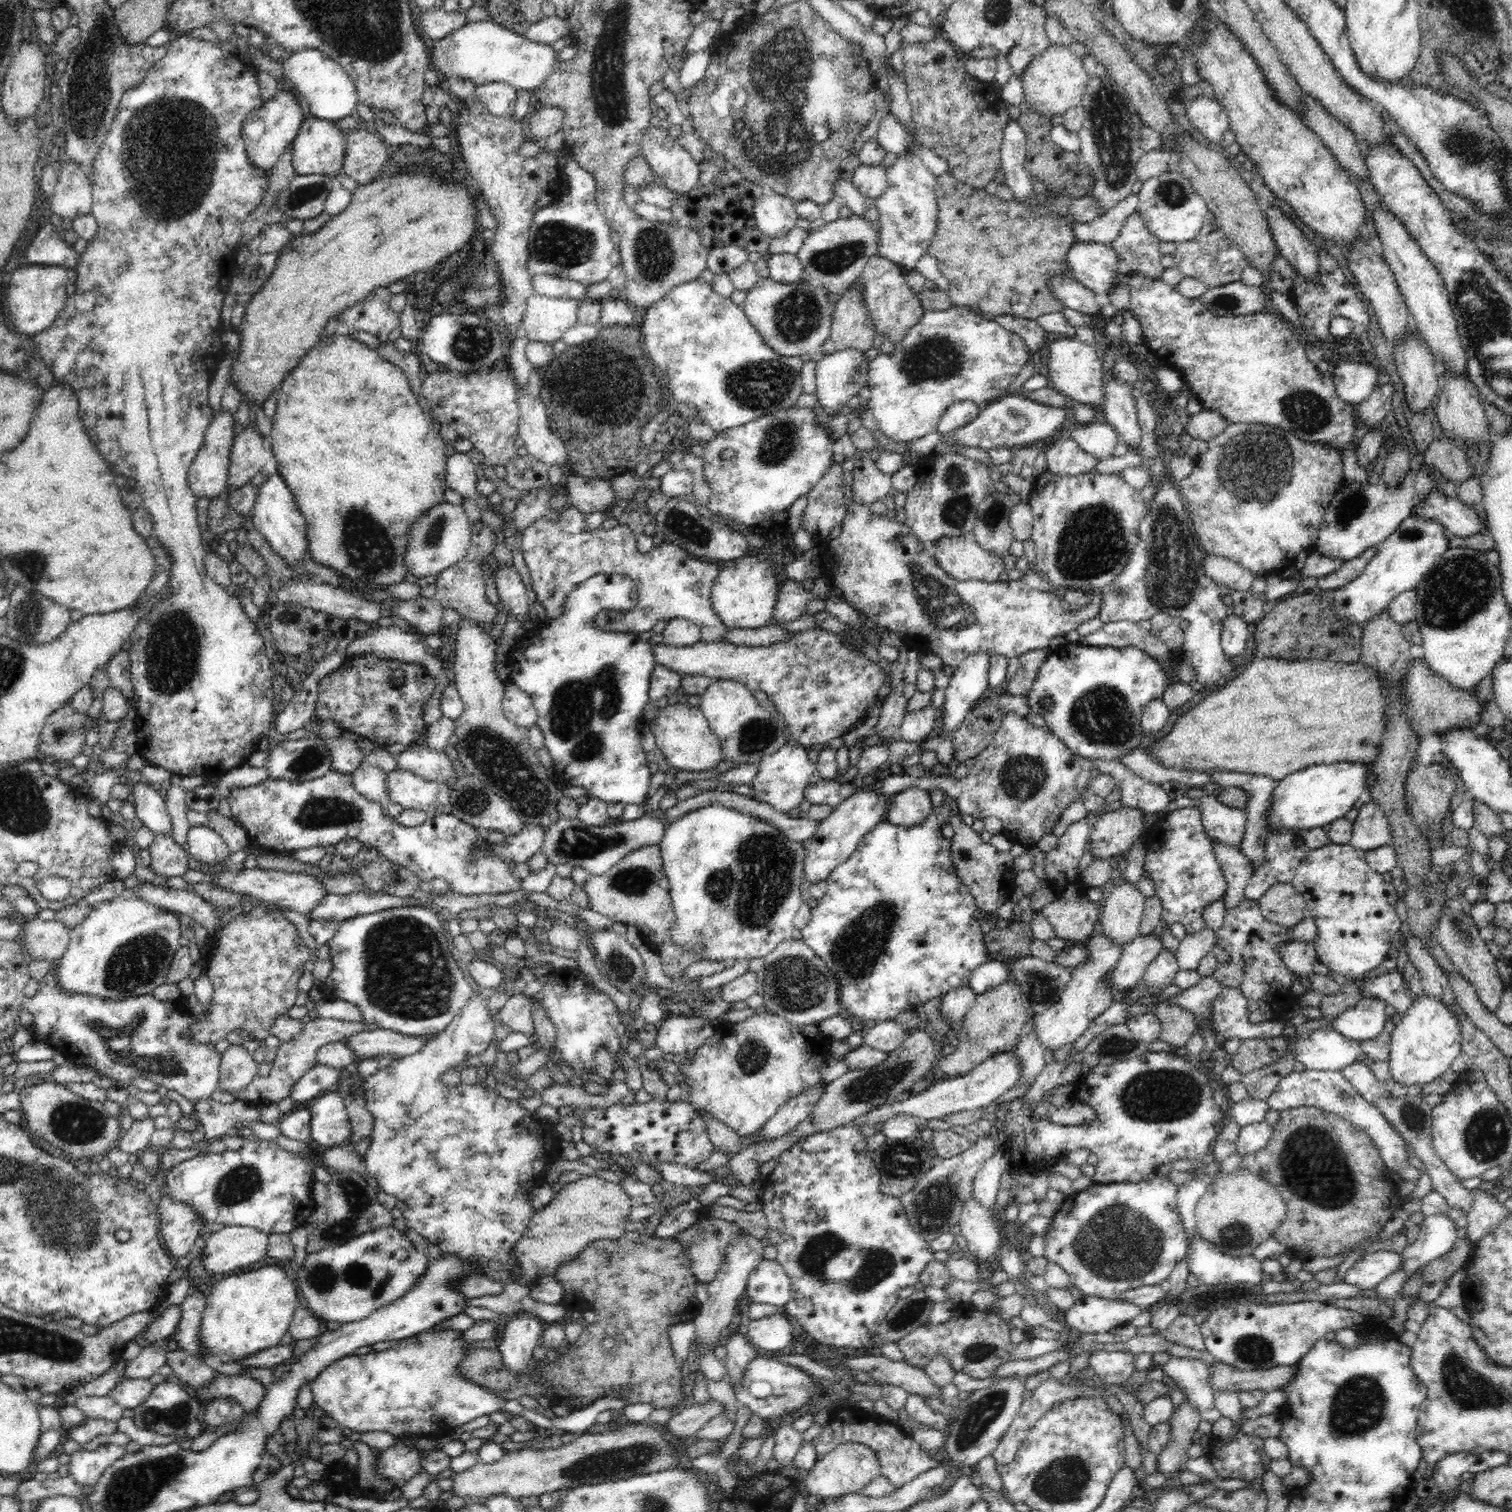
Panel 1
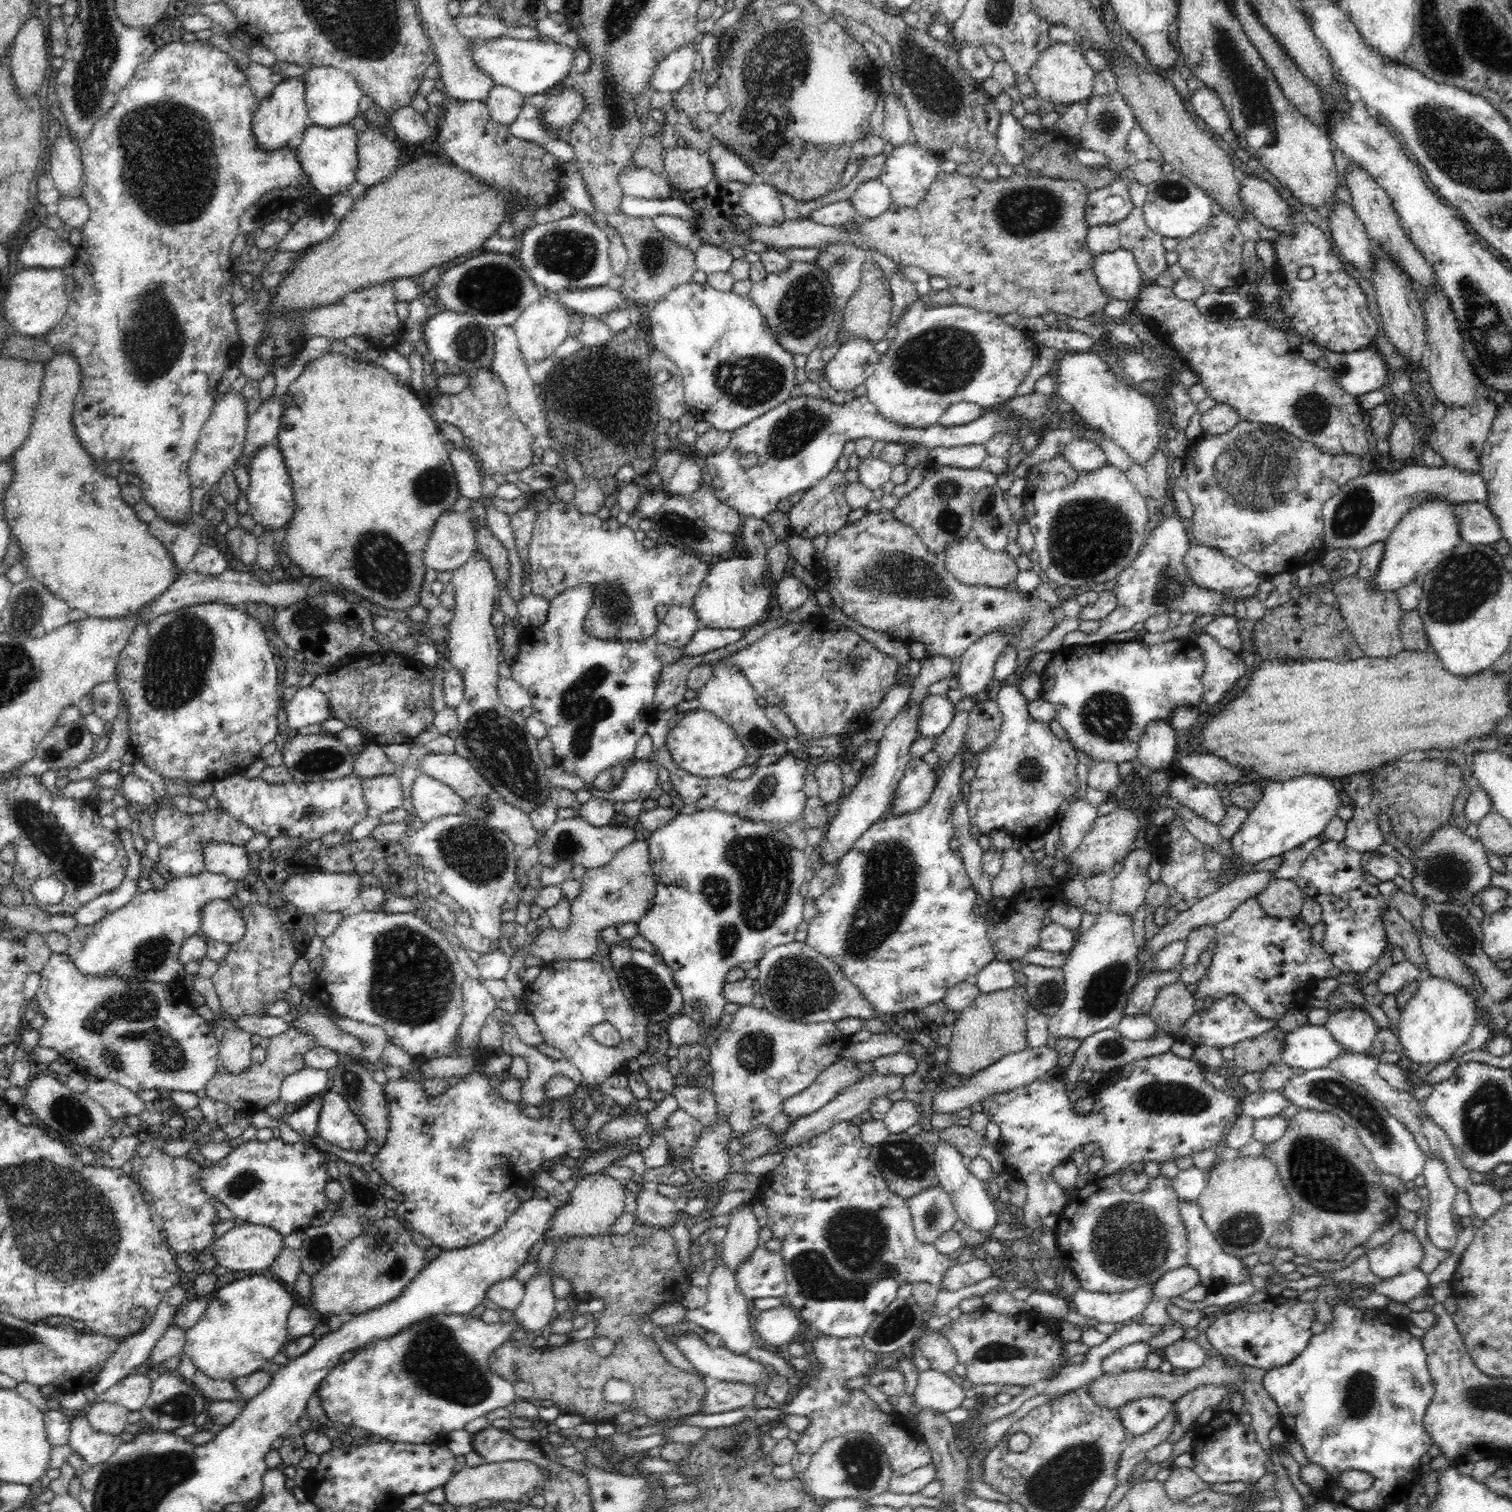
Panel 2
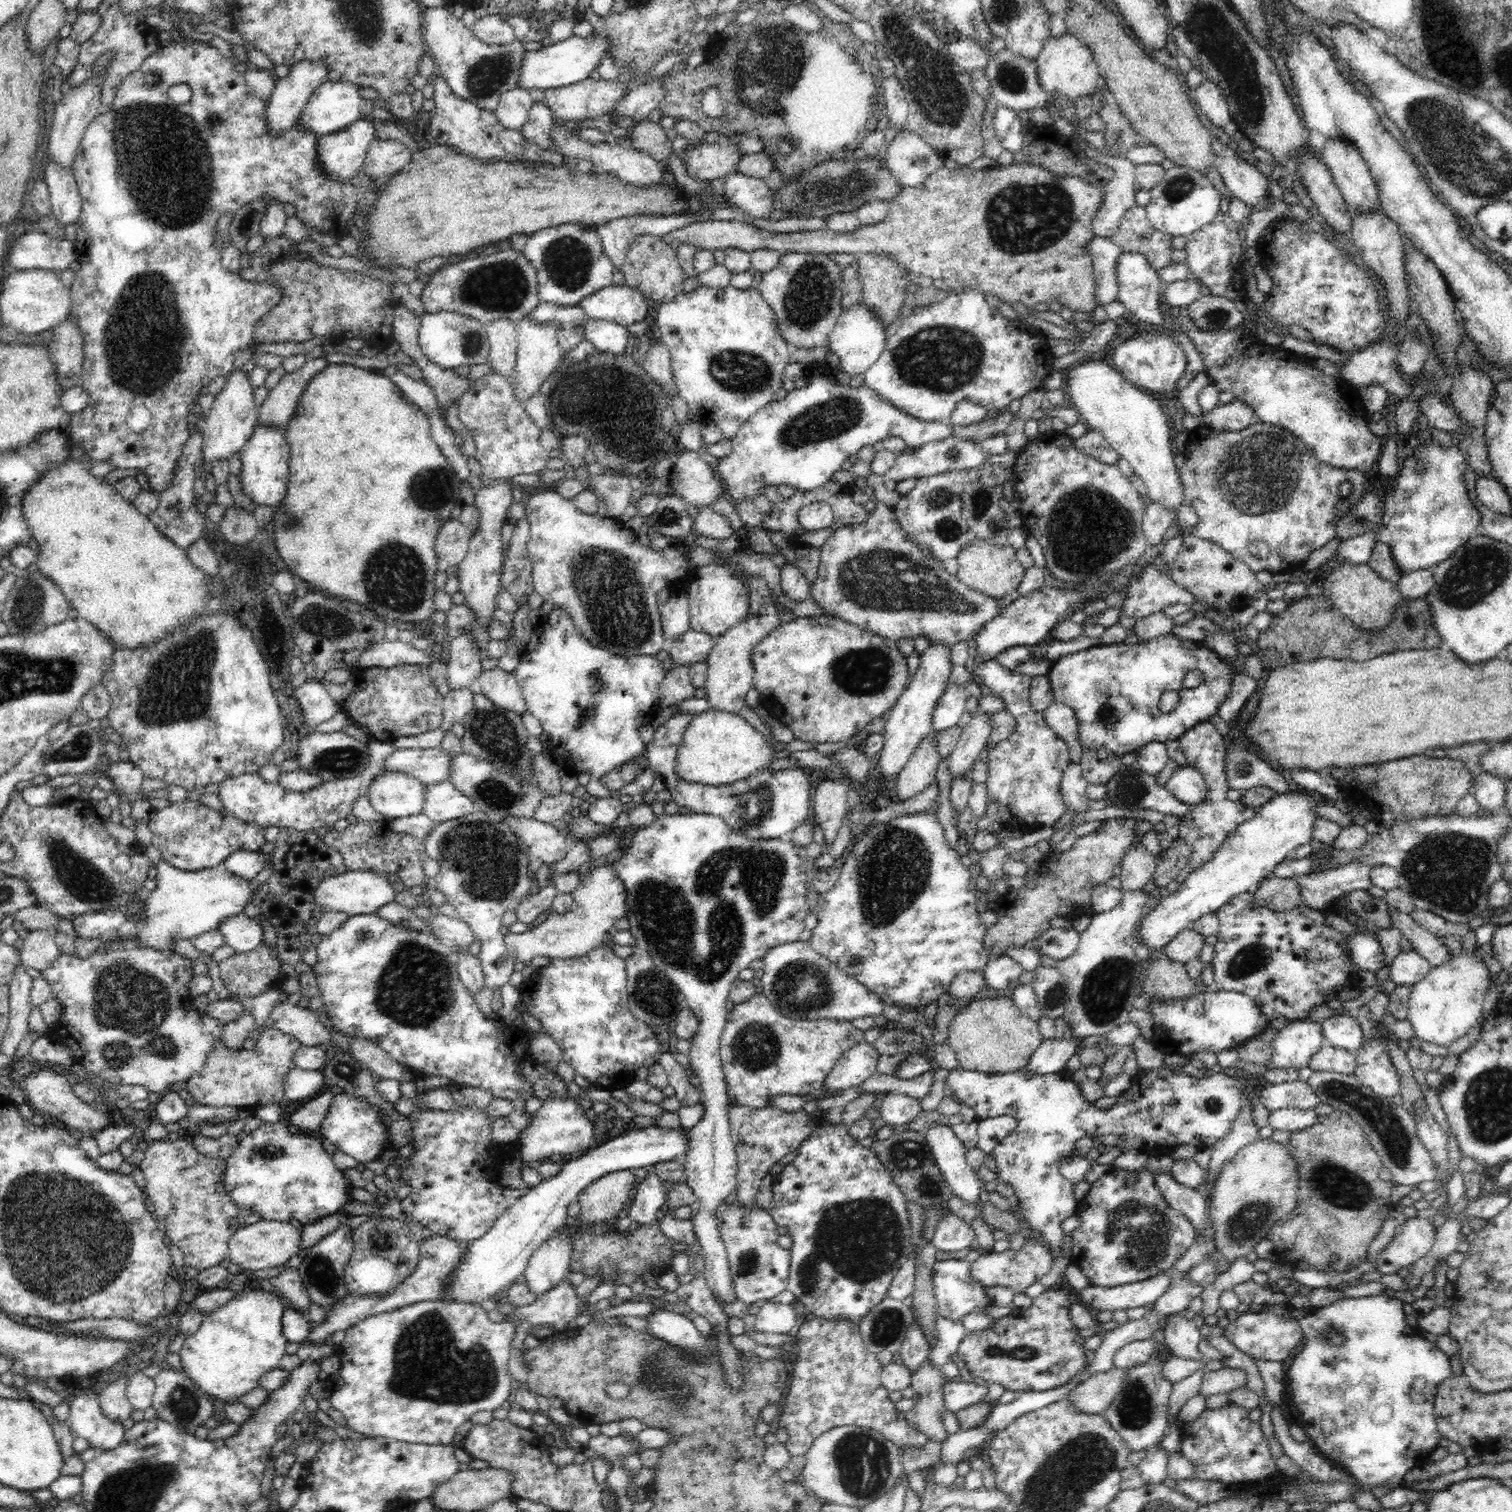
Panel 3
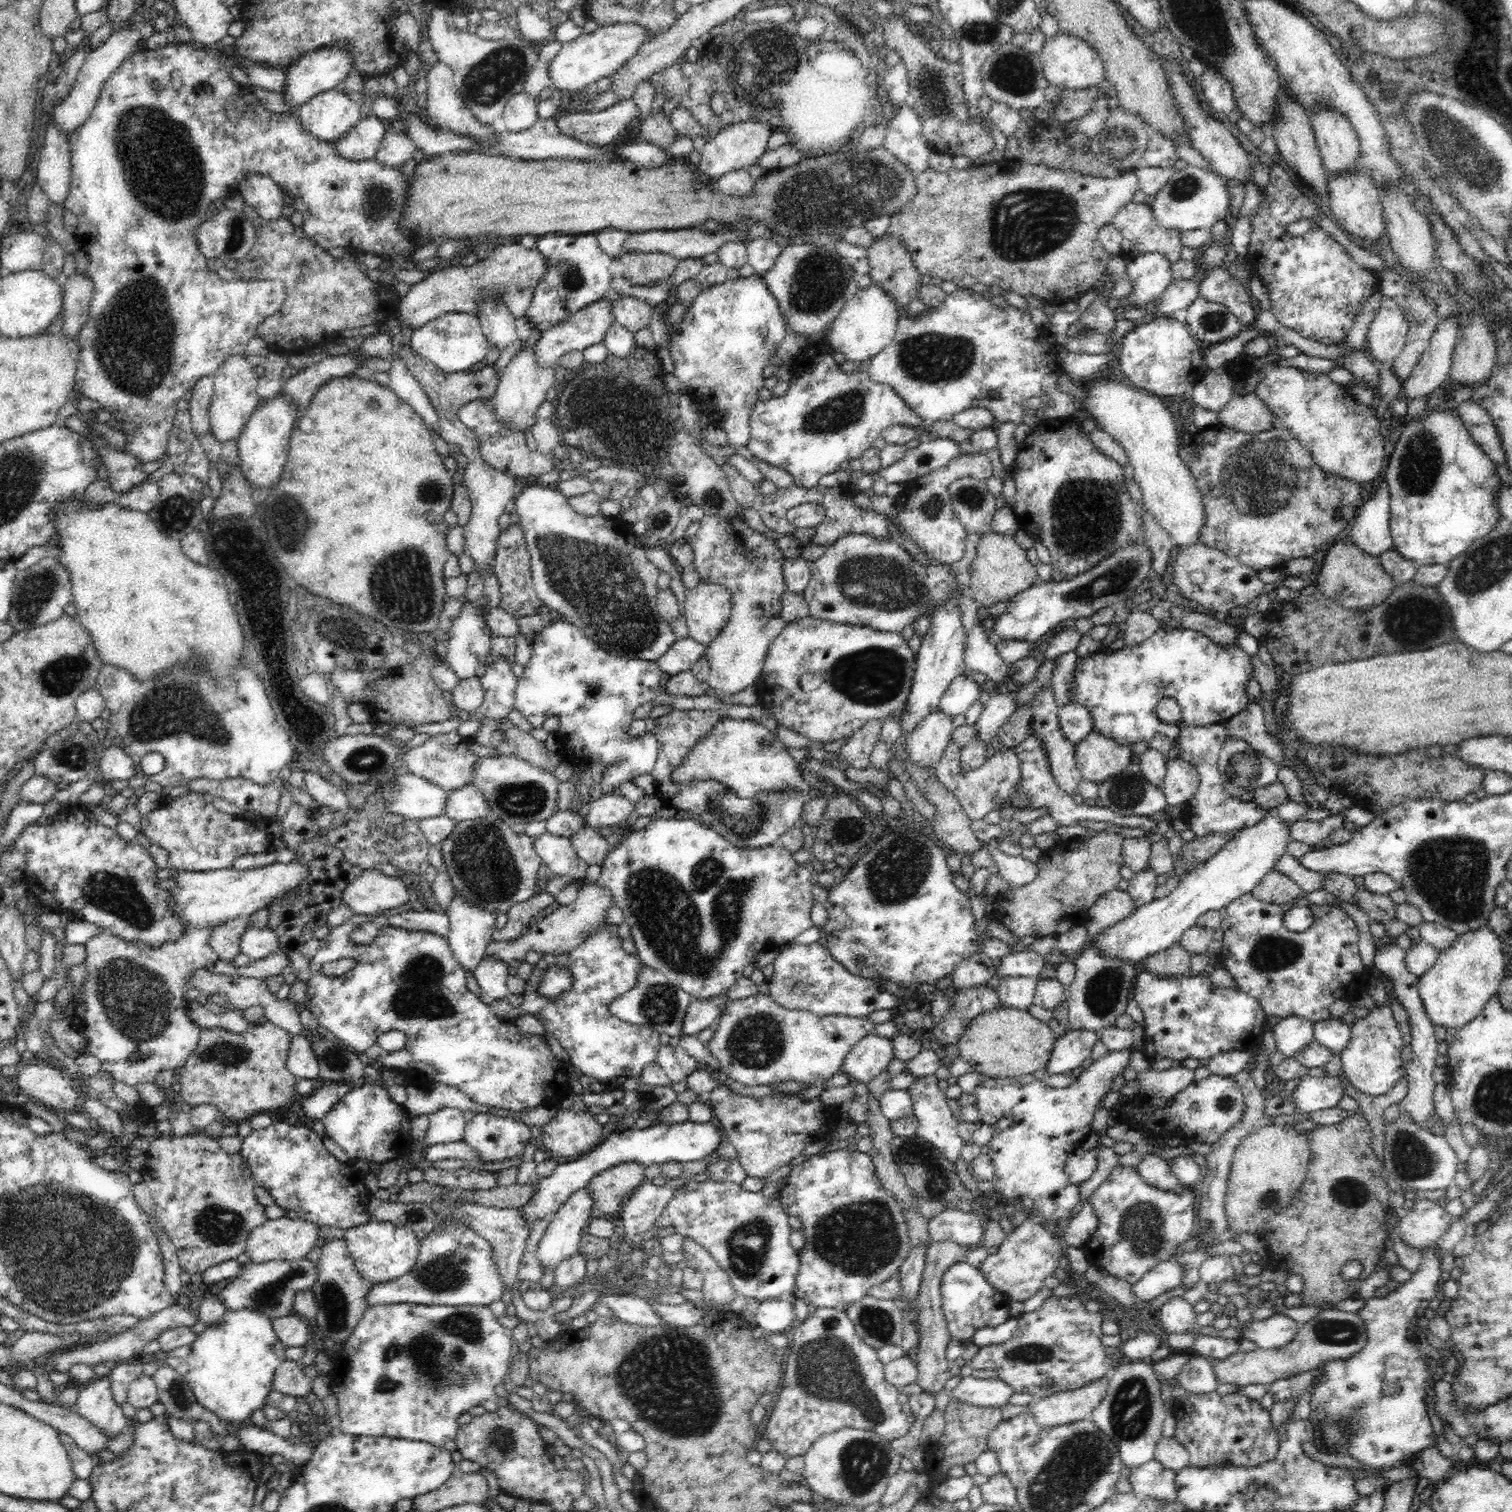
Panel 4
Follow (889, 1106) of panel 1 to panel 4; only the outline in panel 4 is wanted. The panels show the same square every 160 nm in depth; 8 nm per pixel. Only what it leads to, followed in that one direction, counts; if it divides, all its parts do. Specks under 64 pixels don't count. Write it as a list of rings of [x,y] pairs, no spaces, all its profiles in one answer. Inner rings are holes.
[[[1071,1030],[1056,1039],[1052,1047],[1050,1062],[1047,1064],[1048,1074],[1070,1073],[1073,1068],[1083,1064],[1083,1060],[1091,1056],[1092,1047],[1101,1036],[1096,1032]]]

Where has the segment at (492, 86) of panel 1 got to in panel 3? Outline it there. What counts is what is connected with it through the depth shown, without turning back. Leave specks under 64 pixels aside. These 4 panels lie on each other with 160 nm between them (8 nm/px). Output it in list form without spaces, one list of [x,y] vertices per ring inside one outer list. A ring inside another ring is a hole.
[[[518,86],[502,96],[494,113],[504,128],[520,130],[520,127],[525,124],[529,110],[534,103],[532,95],[526,89]]]

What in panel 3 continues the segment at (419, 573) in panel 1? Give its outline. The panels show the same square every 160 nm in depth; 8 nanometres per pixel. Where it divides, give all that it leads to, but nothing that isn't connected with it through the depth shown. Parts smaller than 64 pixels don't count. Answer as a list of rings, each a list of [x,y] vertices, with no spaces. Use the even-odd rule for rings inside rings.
[[[451,518],[436,536],[435,552],[443,566],[458,566],[469,550],[470,531],[459,519]]]

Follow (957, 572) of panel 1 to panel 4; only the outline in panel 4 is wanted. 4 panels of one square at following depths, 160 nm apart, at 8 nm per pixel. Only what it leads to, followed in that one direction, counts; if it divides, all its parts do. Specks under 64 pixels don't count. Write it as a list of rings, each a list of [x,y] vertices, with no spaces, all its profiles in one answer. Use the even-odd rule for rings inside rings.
[[[985,533],[976,546],[976,558],[970,565],[970,592],[973,598],[988,608],[1000,601],[1010,600],[1030,588],[1039,578],[1034,565],[1026,559],[1027,551],[1016,544],[1014,533]]]

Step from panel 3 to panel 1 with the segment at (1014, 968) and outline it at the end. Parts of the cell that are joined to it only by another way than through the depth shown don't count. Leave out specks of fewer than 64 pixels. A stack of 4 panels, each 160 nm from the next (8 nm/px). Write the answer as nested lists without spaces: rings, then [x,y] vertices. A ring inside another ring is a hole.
[[[992,957],[974,970],[968,985],[977,995],[980,995],[1008,980],[1010,980],[1008,962],[999,957]]]

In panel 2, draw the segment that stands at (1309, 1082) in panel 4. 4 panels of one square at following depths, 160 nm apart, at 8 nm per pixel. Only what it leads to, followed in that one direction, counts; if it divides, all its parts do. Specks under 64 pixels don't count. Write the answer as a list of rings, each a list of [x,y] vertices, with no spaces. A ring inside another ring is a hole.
[[[1258,1089],[1244,1096],[1239,1103],[1239,1113],[1251,1116],[1254,1120],[1281,1114],[1292,1104],[1290,1097],[1282,1089]]]

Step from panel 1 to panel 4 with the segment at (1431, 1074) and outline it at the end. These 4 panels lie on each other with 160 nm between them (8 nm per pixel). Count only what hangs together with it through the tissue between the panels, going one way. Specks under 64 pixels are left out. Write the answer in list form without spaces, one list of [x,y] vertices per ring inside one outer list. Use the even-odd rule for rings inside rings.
[[[1482,926],[1462,934],[1452,946],[1440,952],[1436,965],[1419,978],[1418,990],[1432,1025],[1448,1030],[1468,1025],[1479,1016],[1506,977],[1502,942],[1488,926]]]

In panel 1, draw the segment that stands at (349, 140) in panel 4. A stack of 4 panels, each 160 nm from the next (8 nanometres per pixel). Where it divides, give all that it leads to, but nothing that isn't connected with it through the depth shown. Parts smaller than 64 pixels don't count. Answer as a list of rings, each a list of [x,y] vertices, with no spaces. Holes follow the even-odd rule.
[[[316,117],[305,118],[292,142],[292,166],[297,175],[311,174],[336,176],[343,168],[345,134],[332,121]]]

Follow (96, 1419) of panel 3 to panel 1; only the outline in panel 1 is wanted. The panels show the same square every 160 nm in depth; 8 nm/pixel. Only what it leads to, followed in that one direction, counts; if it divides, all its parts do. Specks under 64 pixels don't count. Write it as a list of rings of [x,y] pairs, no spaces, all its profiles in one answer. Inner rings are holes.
[[[101,1444],[96,1450],[76,1450],[69,1456],[68,1472],[80,1488],[81,1485],[95,1486],[100,1474],[126,1454],[126,1447],[115,1444]]]

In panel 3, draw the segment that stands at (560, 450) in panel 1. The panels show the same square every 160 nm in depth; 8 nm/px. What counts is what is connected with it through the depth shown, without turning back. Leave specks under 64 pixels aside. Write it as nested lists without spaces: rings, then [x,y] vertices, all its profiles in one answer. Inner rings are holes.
[[[500,318],[485,325],[490,341],[488,364],[494,372],[500,372],[509,379],[516,364],[516,350],[519,343],[517,321]]]

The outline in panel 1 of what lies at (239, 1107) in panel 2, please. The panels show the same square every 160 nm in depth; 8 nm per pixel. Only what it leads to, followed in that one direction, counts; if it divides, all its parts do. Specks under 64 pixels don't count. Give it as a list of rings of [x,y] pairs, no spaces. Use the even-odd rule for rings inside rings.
[[[316,1017],[304,1026],[302,1033],[298,1034],[294,1040],[280,1042],[279,1046],[275,1048],[277,1055],[271,1064],[268,1076],[257,1074],[244,1090],[234,1092],[232,1095],[236,1099],[248,1101],[250,1105],[260,1108],[266,1104],[280,1102],[282,1098],[289,1096],[290,1088],[292,1088],[293,1084],[296,1084],[316,1064],[316,1052],[318,1052],[318,1048],[322,1048],[324,1044],[342,1041],[355,1034],[365,1032],[365,1025],[364,1022],[346,1022]]]

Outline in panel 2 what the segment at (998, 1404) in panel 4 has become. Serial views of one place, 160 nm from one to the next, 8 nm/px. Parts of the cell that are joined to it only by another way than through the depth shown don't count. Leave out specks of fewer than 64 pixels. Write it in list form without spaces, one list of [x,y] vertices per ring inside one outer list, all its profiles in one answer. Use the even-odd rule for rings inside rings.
[[[934,1370],[920,1372],[917,1388],[913,1391],[915,1403],[924,1409],[934,1409],[940,1413],[960,1408],[966,1399],[962,1386]]]

